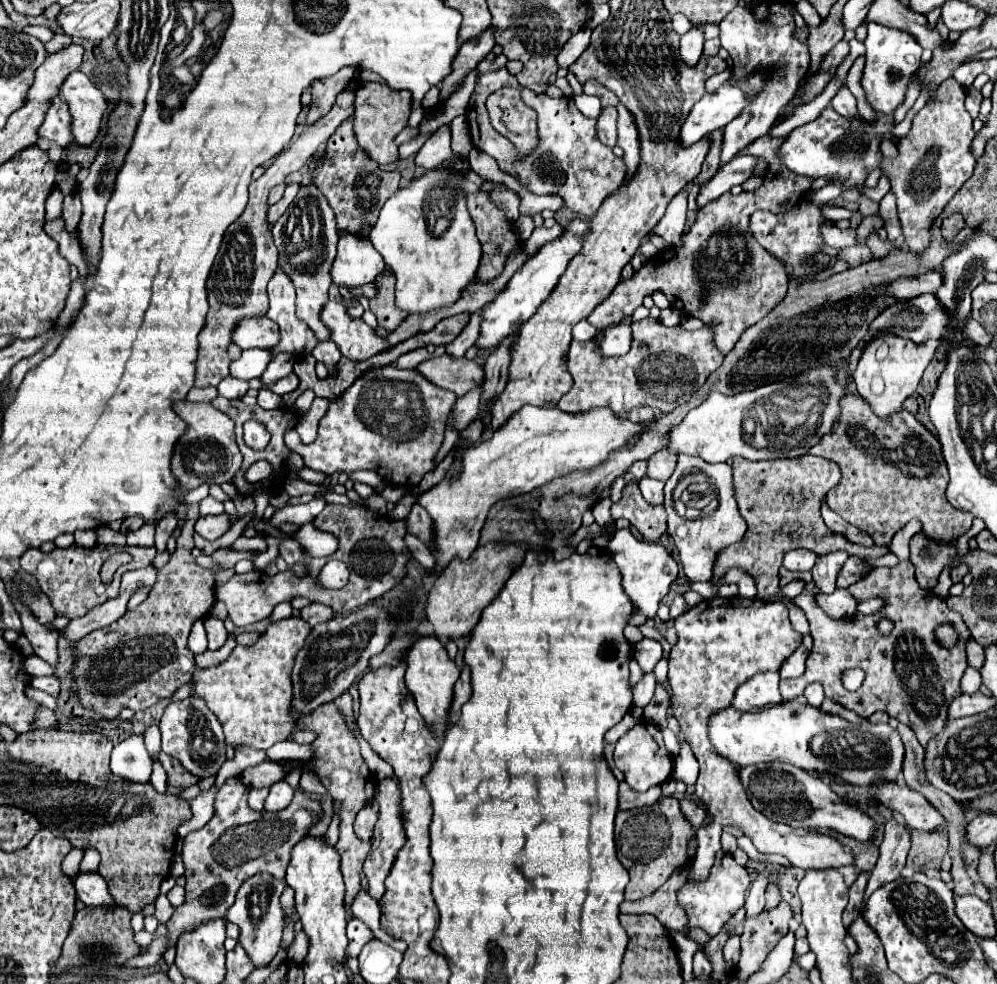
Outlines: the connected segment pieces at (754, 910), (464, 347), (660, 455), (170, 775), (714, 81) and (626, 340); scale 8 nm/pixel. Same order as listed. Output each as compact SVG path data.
M761 872L753 884L751 884L751 890L749 890L749 896L747 896L747 902L745 902L745 910L747 910L747 918L755 918L757 914L763 912L765 908L765 898L763 898L763 892L769 884L769 874L767 872Z
M483 308L481 310L477 310L475 314L471 314L471 320L469 320L469 324L463 328L463 332L447 346L447 354L453 354L453 356L463 356L477 340L479 340L479 326L481 326L481 322L479 320L483 320L483 316L481 316L481 312L483 312Z
M659 450L657 454L653 454L647 460L647 476L665 482L673 474L675 464L677 464L677 456L673 456L673 454L665 452L665 450Z
M161 756L159 762L161 762L161 766L163 766L165 772L167 772L167 782L169 782L169 786L183 786L183 788L187 788L187 786L191 786L191 784L197 782L197 776L189 774L187 770L183 770L183 766L181 766L177 760L167 758L167 756Z
M727 68L725 72L721 72L721 74L715 74L715 76L711 76L707 82L705 82L705 90L707 90L707 94L711 94L713 90L717 90L723 82L727 82L727 78L729 78L729 72L731 72L731 68Z
M629 326L607 330L605 340L601 342L601 356L611 358L611 356L627 354L629 346L631 346L631 328Z

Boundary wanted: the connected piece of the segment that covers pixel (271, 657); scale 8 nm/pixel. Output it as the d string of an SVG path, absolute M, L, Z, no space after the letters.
M297 616L271 622L253 646L235 646L231 656L207 670L195 670L195 696L205 698L209 710L223 726L225 742L267 750L275 742L287 740L293 732L293 682L291 670L297 652L303 648L311 628Z

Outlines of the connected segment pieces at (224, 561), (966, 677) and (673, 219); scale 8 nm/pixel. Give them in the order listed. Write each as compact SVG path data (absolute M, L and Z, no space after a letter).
M221 548L215 552L215 562L219 564L219 568L231 568L235 566L239 560L243 558L253 558L253 552L231 552L229 548Z
M967 666L965 674L963 674L963 678L961 678L961 692L965 692L965 694L973 694L973 692L979 690L979 686L981 686L979 670Z
M687 188L681 190L669 204L663 220L659 226L651 231L647 240L653 235L661 236L666 242L673 242L674 246L681 244L683 230L685 230L685 216L687 216Z

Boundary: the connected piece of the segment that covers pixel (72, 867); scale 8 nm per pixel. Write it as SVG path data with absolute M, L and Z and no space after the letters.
M71 848L71 852L65 856L63 860L63 870L69 878L73 878L73 874L77 874L77 868L79 868L79 862L83 858L83 850L79 848Z

